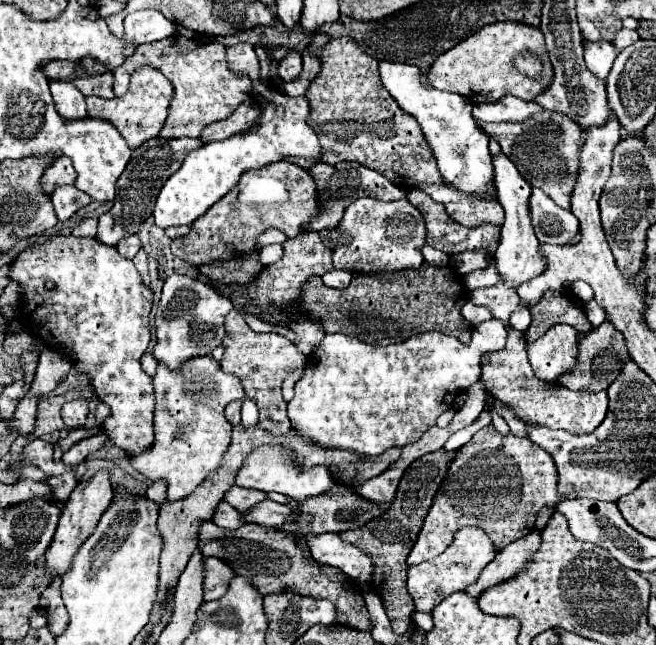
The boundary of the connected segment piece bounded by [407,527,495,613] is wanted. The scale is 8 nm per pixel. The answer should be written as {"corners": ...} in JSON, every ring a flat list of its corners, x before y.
{"corners":[[463,527,461,531,455,533,455,539,453,539,451,547,445,549,445,553,437,555,431,561,421,563,421,565,409,567,407,589,415,601,415,609,423,611,423,613,431,613,433,607,437,607,445,597,473,585,477,581,477,577,481,575,481,571,485,569,485,565,493,557,495,557,495,547,493,547,491,539,487,537,487,533,483,529]]}

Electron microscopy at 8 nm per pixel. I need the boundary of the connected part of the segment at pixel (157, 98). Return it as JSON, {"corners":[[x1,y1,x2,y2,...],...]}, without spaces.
{"corners":[[141,67,132,74,140,74,140,79,131,81,131,87,123,97,115,97,115,99,87,97,87,113,89,113,89,117,99,117,99,119,111,121,119,129,119,133,125,137,127,145,131,149,137,149,147,139,157,137,161,127,165,125,173,85,159,71,151,71,149,67]]}

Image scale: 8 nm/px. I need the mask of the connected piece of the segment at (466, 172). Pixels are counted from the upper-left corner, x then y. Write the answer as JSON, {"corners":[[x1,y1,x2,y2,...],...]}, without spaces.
{"corners":[[381,61,379,73,385,89,395,97,399,107,419,121,421,131,437,159,437,169,443,175,443,181,451,183,457,191,461,191,467,197,471,195,479,199,491,199,489,187,493,185,495,171,489,155,489,137,487,133,483,133,483,129,479,129,477,121,473,119,471,101,457,93,423,87,423,73,415,65]]}

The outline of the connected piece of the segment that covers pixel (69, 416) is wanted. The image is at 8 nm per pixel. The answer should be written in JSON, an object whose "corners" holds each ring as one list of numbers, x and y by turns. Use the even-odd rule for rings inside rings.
{"corners":[[85,399,65,403,61,409,61,419,63,419,65,427,69,427,69,429,85,427,87,415,89,415,89,403]]}

